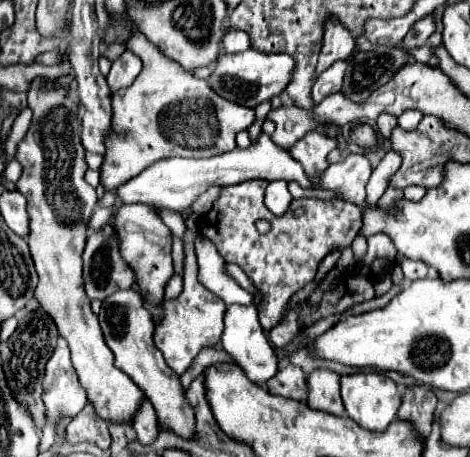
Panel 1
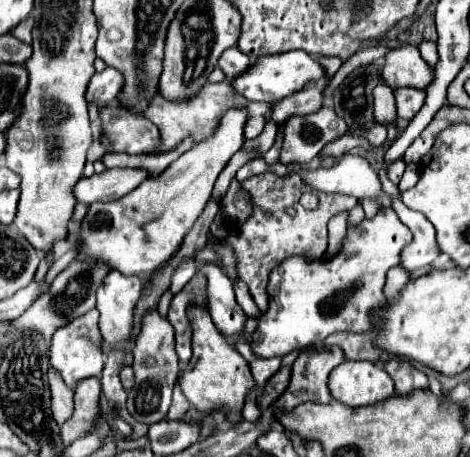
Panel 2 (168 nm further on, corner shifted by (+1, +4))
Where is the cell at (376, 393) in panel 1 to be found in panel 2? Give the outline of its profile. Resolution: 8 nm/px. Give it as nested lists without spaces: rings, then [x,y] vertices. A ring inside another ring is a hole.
[[[345,361],[339,365],[329,375],[329,391],[349,407],[373,405],[395,393],[393,379],[371,361]]]

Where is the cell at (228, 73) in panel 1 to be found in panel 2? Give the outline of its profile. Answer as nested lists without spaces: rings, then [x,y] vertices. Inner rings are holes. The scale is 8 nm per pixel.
[[[287,51],[281,55],[269,55],[257,59],[243,75],[239,75],[233,83],[237,91],[245,95],[249,101],[265,101],[265,103],[275,103],[283,97],[289,97],[297,91],[301,91],[307,83],[315,83],[325,77],[325,69],[305,51]]]

